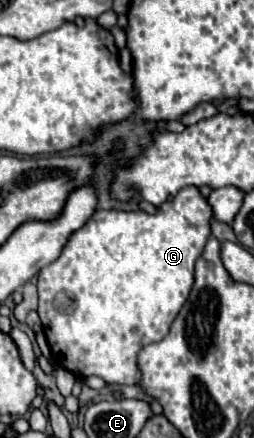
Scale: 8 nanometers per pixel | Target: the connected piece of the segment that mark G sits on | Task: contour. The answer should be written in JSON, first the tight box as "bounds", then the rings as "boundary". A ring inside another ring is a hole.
{"bounds":[36,187,212,385],"boundary":[[[186,187],[182,189],[172,201],[166,201],[160,205],[160,211],[156,215],[148,215],[144,211],[96,211],[86,223],[84,227],[80,227],[78,231],[74,231],[60,257],[56,261],[52,261],[50,265],[46,265],[44,269],[40,269],[38,273],[38,281],[36,281],[36,287],[38,287],[38,315],[42,319],[42,325],[44,325],[44,335],[50,343],[50,349],[52,349],[52,357],[54,361],[68,369],[70,373],[74,373],[78,379],[86,379],[90,375],[98,375],[102,377],[108,385],[136,385],[140,381],[140,371],[138,371],[138,365],[136,365],[136,355],[138,351],[148,345],[148,343],[154,343],[154,341],[160,341],[168,335],[170,331],[170,325],[174,321],[174,317],[178,315],[178,311],[182,309],[182,305],[186,303],[188,295],[190,295],[190,289],[192,289],[192,283],[194,283],[194,263],[196,259],[202,255],[204,251],[204,245],[208,241],[208,235],[210,235],[210,219],[212,219],[212,209],[208,205],[208,201],[198,193],[196,187]]]}

